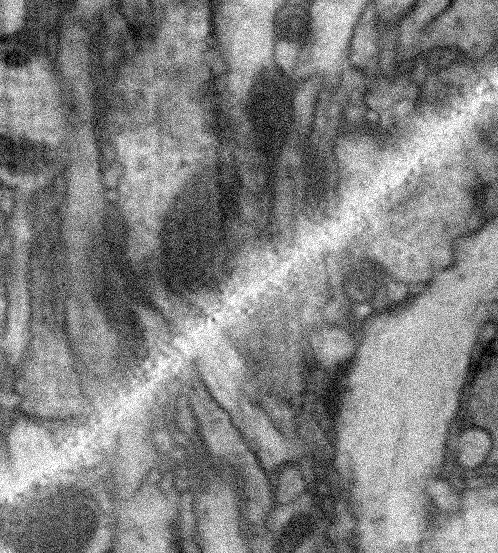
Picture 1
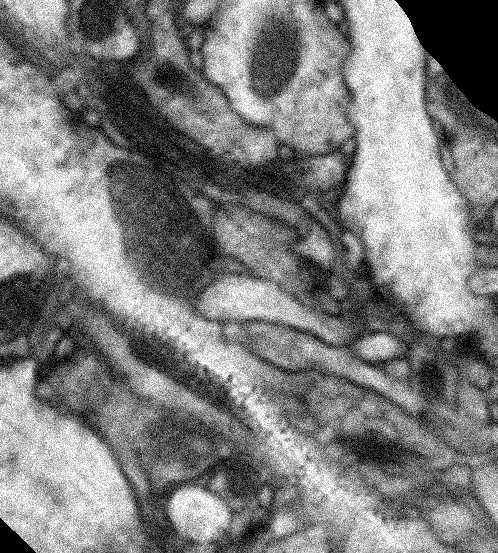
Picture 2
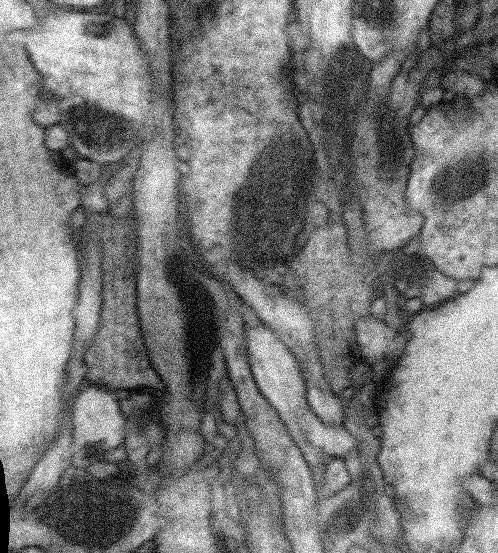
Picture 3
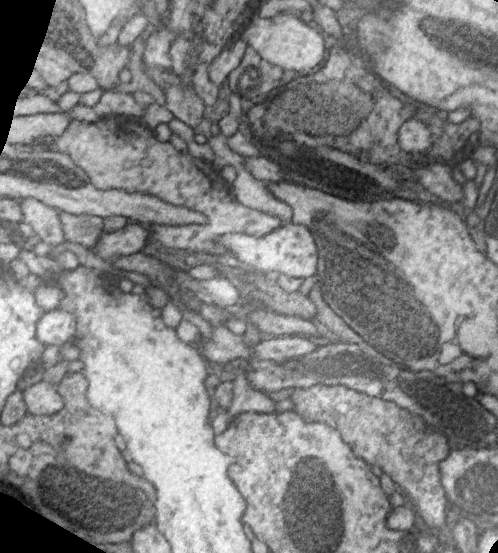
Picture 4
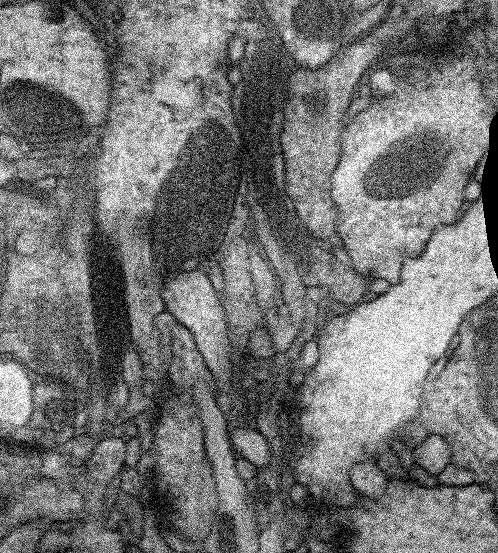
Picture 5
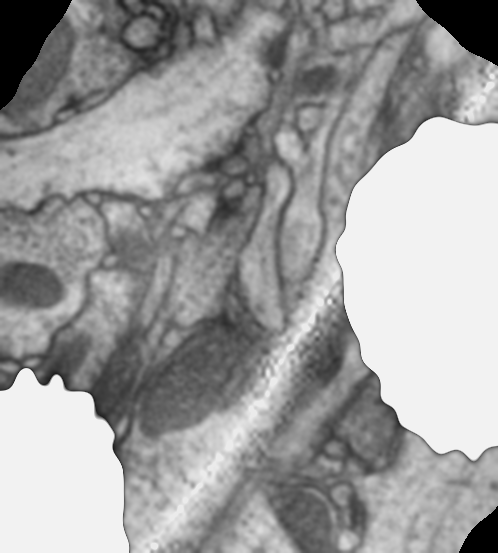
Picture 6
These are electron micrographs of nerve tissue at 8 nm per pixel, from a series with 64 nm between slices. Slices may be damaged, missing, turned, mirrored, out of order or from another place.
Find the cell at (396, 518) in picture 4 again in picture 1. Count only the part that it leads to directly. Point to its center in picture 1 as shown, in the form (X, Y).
(402, 110)

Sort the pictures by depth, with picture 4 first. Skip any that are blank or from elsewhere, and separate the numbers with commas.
4, 5, 2, 6, 3, 1

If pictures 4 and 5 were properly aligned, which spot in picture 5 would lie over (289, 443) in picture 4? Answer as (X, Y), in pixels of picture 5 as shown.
(363, 213)

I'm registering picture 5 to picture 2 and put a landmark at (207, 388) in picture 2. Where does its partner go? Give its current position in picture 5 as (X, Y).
(105, 320)

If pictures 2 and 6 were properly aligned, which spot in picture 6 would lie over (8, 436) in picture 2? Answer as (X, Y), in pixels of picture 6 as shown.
(430, 492)

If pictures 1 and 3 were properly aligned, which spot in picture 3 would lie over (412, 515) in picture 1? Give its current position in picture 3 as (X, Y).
(455, 513)

